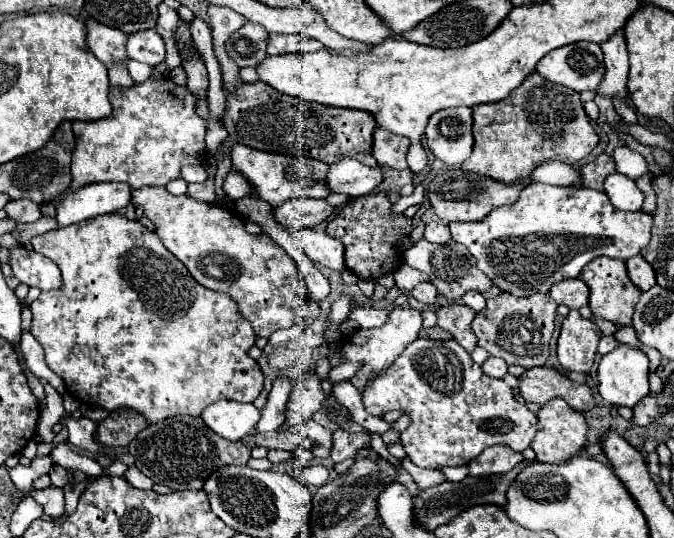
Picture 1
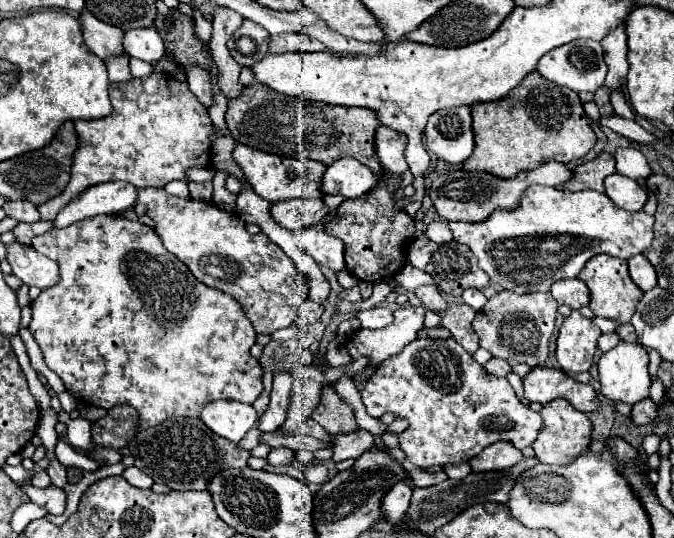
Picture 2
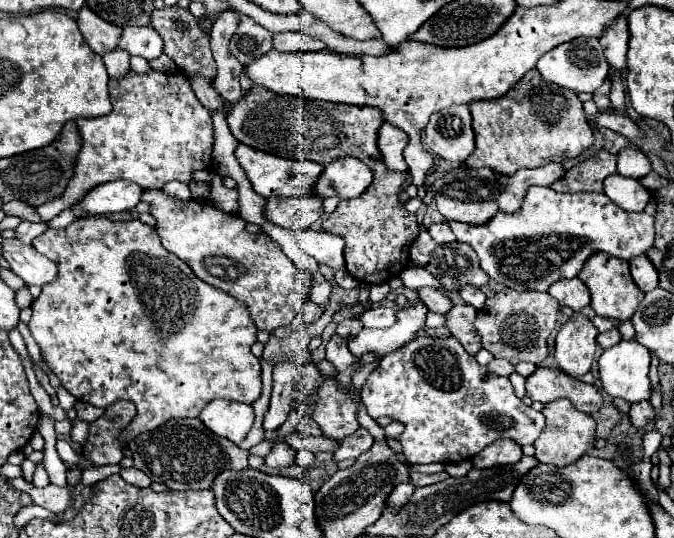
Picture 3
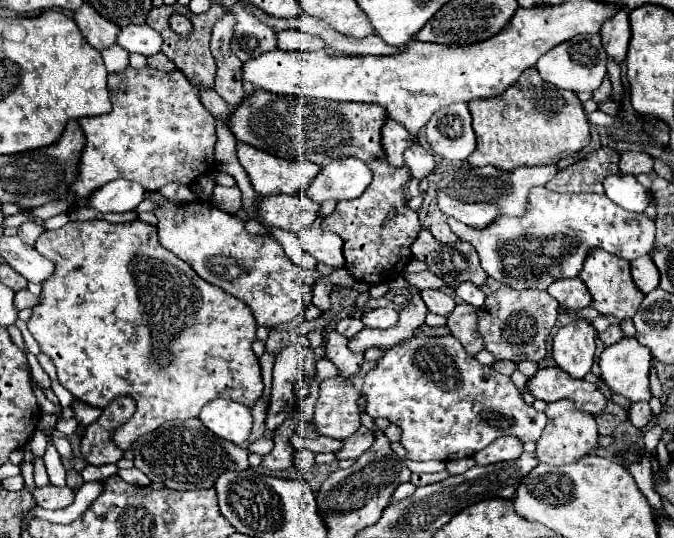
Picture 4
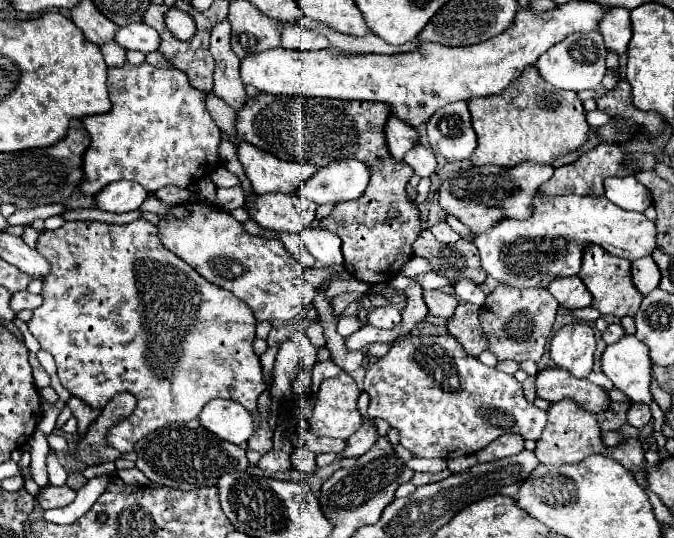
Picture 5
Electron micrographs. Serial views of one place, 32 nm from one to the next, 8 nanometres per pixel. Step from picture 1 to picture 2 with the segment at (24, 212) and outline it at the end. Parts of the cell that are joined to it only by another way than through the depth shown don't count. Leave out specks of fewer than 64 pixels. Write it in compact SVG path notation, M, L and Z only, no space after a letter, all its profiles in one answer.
M18 200L18 202L6 202L4 204L4 212L18 220L18 222L38 222L40 220L40 212L36 206L32 206L28 200Z

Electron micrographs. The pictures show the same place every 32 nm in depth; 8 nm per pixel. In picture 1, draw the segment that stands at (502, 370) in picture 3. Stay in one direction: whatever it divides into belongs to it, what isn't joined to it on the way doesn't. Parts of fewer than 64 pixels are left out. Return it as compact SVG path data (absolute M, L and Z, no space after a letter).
M488 358L484 364L482 364L482 372L486 376L494 376L494 378L502 378L508 370L508 364L502 360L502 358Z

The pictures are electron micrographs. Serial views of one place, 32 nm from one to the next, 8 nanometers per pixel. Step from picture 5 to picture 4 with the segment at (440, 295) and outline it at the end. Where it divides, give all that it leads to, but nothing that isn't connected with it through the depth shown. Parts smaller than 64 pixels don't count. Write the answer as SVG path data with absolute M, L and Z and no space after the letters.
M420 290L420 298L424 300L424 304L428 306L430 312L440 314L440 316L448 316L448 312L454 310L456 302L442 290Z

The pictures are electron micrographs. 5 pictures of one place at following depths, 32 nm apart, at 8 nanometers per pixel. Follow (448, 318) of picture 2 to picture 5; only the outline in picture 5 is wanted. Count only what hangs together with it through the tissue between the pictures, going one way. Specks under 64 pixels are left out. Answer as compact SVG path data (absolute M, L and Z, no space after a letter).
M458 304L456 312L448 318L448 332L464 346L470 356L478 356L488 346L488 340L480 330L478 312L480 308L474 304Z

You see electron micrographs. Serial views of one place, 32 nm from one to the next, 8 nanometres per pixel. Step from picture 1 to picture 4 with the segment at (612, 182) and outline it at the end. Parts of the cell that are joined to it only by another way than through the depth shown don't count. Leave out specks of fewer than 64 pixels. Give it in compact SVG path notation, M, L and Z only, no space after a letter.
M608 176L604 180L606 196L628 212L644 212L650 204L650 194L634 176Z

